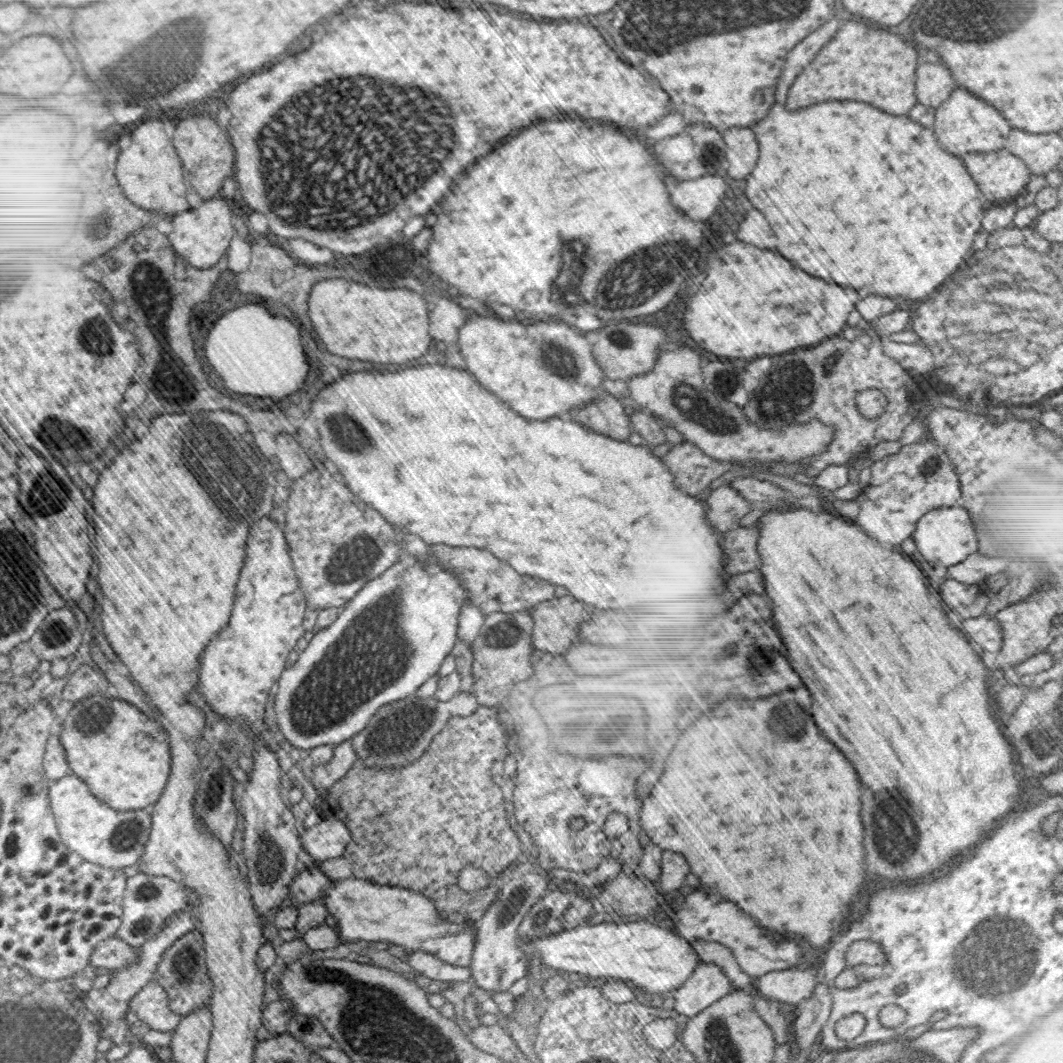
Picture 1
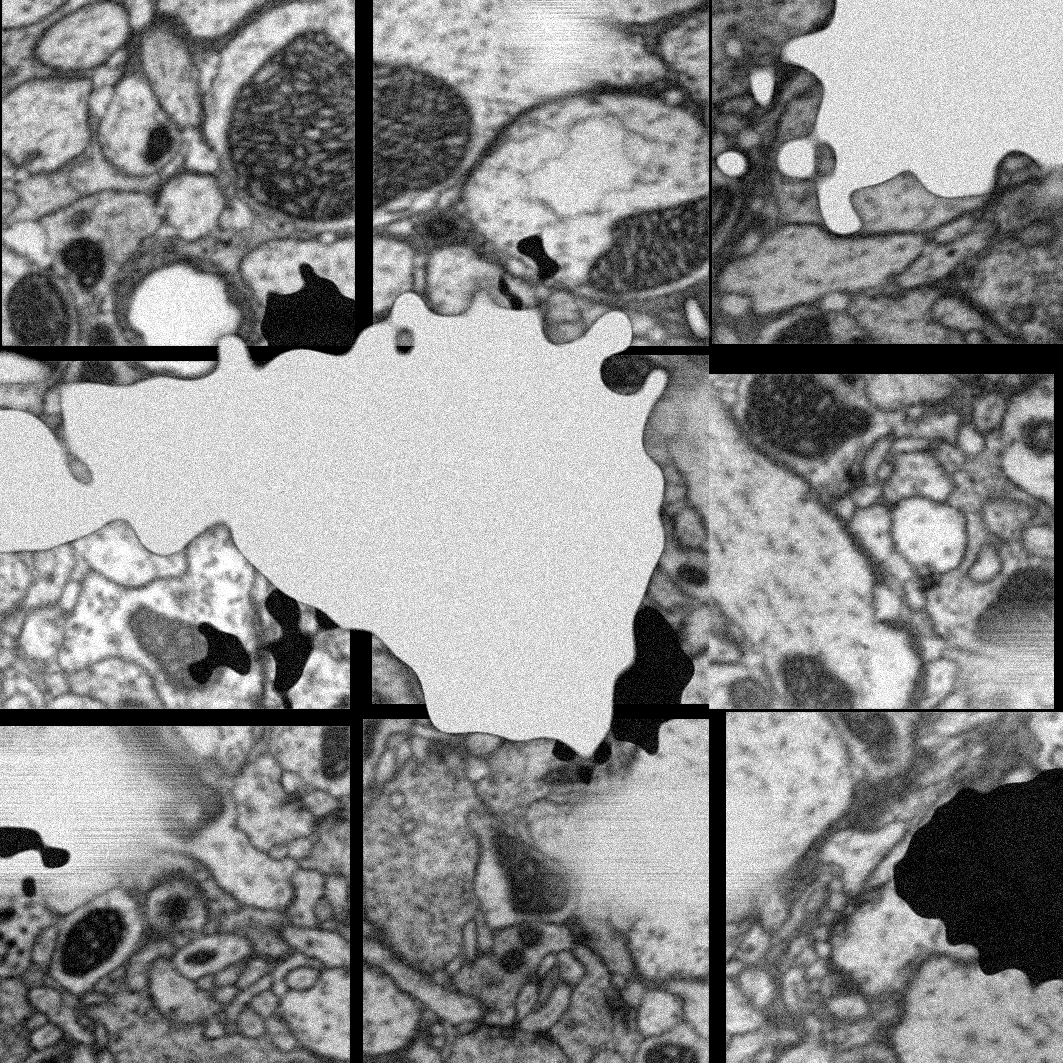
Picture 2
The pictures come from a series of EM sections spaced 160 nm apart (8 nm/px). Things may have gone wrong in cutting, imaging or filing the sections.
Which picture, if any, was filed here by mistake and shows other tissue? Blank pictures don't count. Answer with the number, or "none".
none

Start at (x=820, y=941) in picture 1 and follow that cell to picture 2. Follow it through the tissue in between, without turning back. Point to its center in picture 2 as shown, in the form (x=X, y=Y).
(x=736, y=777)

